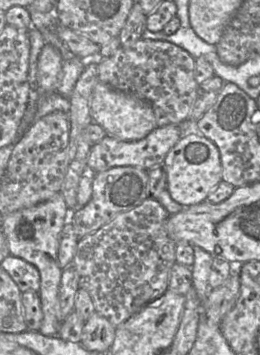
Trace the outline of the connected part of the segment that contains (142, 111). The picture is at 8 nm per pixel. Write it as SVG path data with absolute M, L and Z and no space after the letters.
M100 81L95 85L90 112L93 122L99 124L107 133L121 141L138 141L157 128L155 115L149 102L134 95L115 90Z

